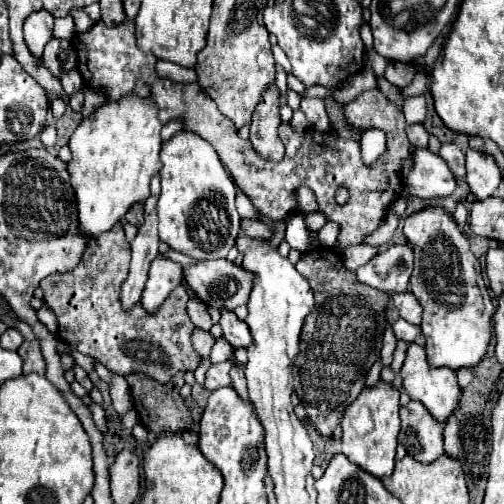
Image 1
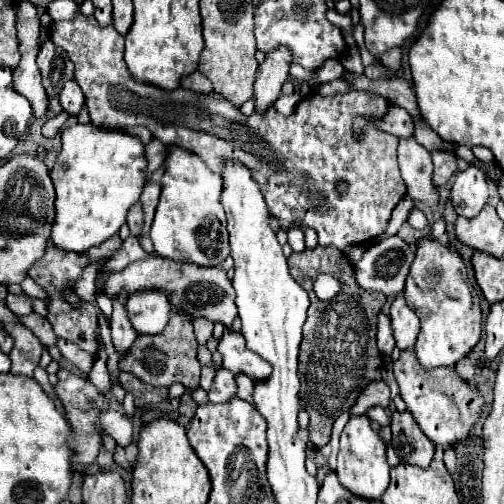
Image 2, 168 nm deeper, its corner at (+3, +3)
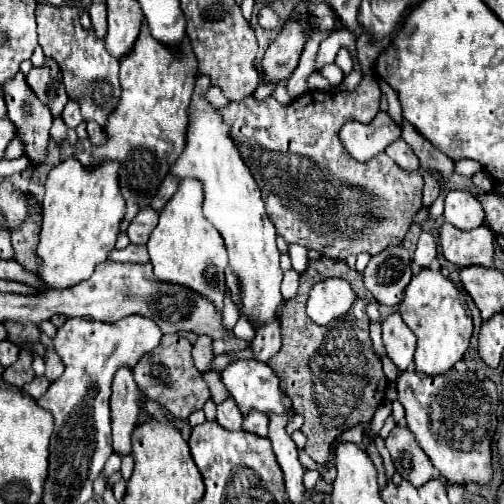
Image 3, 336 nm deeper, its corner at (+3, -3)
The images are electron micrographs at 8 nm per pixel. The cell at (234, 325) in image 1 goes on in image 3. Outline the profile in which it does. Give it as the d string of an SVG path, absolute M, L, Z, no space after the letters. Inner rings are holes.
M258 359L232 361L222 373L222 383L238 403L242 415L250 409L262 413L284 413L280 379L278 375Z

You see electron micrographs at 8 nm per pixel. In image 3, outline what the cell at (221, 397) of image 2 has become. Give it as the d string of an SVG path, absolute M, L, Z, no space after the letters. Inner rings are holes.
M232 397L224 399L222 403L218 403L216 421L218 421L224 429L240 429L240 425L242 425L242 415L240 415L240 409L236 407L236 403L232 403Z

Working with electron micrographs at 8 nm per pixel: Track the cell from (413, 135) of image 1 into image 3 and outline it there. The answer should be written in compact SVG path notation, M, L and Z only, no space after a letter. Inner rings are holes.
M380 111L370 123L348 121L340 129L340 141L356 161L368 161L386 149L388 143L400 139L400 133L400 125L386 111Z

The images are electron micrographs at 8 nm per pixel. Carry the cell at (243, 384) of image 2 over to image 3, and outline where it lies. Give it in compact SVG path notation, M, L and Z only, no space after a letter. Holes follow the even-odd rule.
M250 411L242 421L242 429L256 435L268 435L268 417L264 413Z

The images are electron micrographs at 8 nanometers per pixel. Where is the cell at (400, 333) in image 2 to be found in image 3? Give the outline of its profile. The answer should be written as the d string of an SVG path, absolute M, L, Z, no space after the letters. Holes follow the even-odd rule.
M392 313L382 321L382 339L388 357L400 371L406 371L412 365L416 335L412 335L412 329L402 321L400 313Z

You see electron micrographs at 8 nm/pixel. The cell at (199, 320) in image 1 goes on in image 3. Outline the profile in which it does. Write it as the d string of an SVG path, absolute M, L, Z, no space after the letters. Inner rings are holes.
M206 335L198 337L194 347L192 347L192 357L194 357L194 363L198 367L198 371L208 371L212 369L212 339L208 339Z

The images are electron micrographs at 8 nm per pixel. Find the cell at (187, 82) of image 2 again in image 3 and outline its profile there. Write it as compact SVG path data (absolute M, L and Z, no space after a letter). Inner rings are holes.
M208 87L206 99L208 99L208 103L214 103L214 107L224 107L224 105L228 105L228 99L222 95L222 91L220 91L218 87Z

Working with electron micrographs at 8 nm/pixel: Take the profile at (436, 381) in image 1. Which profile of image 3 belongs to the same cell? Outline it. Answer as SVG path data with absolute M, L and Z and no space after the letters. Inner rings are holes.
M456 369L436 377L404 371L396 381L396 391L398 401L406 409L408 429L416 435L416 441L446 481L484 485L492 479L490 441L498 427L498 389L490 379L478 381L474 373L462 375ZM436 403L438 409L434 407ZM436 415L440 415L438 421Z

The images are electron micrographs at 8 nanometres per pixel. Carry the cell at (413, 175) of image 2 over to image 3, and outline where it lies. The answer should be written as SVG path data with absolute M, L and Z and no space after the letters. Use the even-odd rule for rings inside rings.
M398 139L386 147L386 153L404 169L404 171L420 171L420 161L406 141Z

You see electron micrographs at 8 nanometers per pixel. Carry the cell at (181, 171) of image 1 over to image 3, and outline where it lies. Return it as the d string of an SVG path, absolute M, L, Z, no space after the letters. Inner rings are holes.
M182 179L178 183L178 191L160 211L158 225L154 227L148 241L148 253L156 279L186 285L208 297L216 305L216 309L222 311L226 291L224 269L228 267L228 253L218 229L208 223L208 219L204 219L202 205L204 183L200 183L198 179Z

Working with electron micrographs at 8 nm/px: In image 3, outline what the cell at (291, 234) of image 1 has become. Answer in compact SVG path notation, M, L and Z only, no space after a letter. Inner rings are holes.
M290 245L290 251L288 251L290 259L292 259L292 269L302 273L308 265L308 255L306 255L306 249L300 247L300 245Z

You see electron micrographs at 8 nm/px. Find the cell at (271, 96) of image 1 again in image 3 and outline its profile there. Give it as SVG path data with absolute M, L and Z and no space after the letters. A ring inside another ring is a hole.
M288 21L278 37L268 45L260 61L260 79L272 85L286 81L298 65L304 43L306 39L302 27L296 21Z

